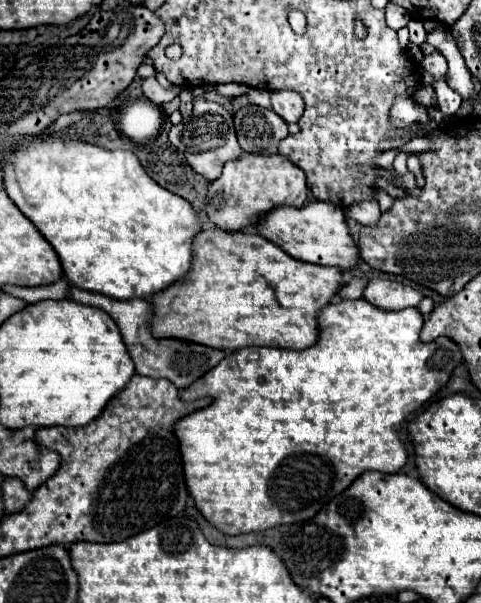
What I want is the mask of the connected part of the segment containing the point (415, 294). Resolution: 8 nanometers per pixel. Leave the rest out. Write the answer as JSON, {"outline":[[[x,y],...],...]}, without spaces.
{"outline":[[[375,278],[367,284],[363,298],[383,310],[403,310],[409,306],[419,306],[419,302],[423,300],[423,294],[401,282]]]}

